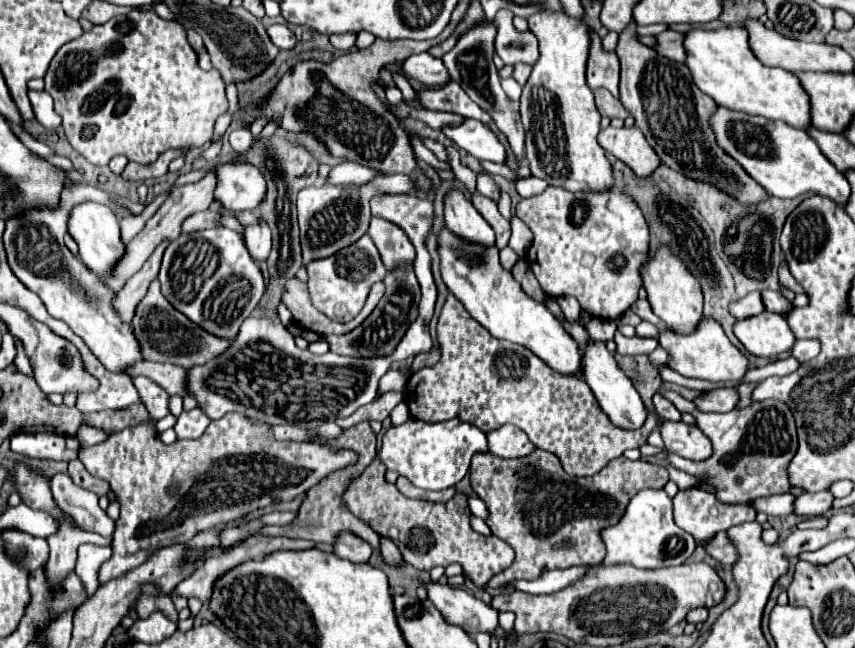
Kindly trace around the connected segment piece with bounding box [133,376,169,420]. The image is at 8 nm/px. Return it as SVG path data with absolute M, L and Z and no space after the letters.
M145 376L133 378L133 384L135 384L137 392L139 392L139 398L141 398L143 406L147 408L147 412L155 420L159 420L159 418L169 414L169 408L167 408L169 394L165 394L165 390L161 390L161 386L157 386L153 380L149 380Z

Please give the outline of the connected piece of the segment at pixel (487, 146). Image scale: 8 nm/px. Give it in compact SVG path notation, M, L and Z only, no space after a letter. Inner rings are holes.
M465 118L457 126L443 126L443 134L455 142L459 148L467 150L479 160L505 162L505 148L497 140L497 136L489 130L489 126L481 124L475 118Z

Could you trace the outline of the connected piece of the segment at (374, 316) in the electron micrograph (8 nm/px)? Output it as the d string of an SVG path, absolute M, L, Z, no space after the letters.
M397 270L397 274L387 274L383 284L387 286L385 296L377 304L377 308L371 312L371 316L355 330L343 334L343 336L325 336L325 342L329 344L329 350L341 356L351 358L377 358L377 356L391 356L405 332L409 330L411 322L417 318L417 306L419 306L419 282L415 278L415 272L409 270Z

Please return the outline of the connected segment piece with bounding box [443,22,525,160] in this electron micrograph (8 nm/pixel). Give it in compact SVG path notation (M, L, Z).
M489 22L483 24L483 26L475 26L459 38L455 48L443 56L443 62L447 66L447 72L449 72L451 80L461 84L461 88L469 94L469 98L473 102L477 102L493 118L497 128L507 136L515 158L523 160L525 158L525 152L523 152L523 148L525 148L525 128L521 124L519 102L511 100L501 88L501 80L499 80L497 68L493 64L493 38L495 38L495 26L491 26Z

